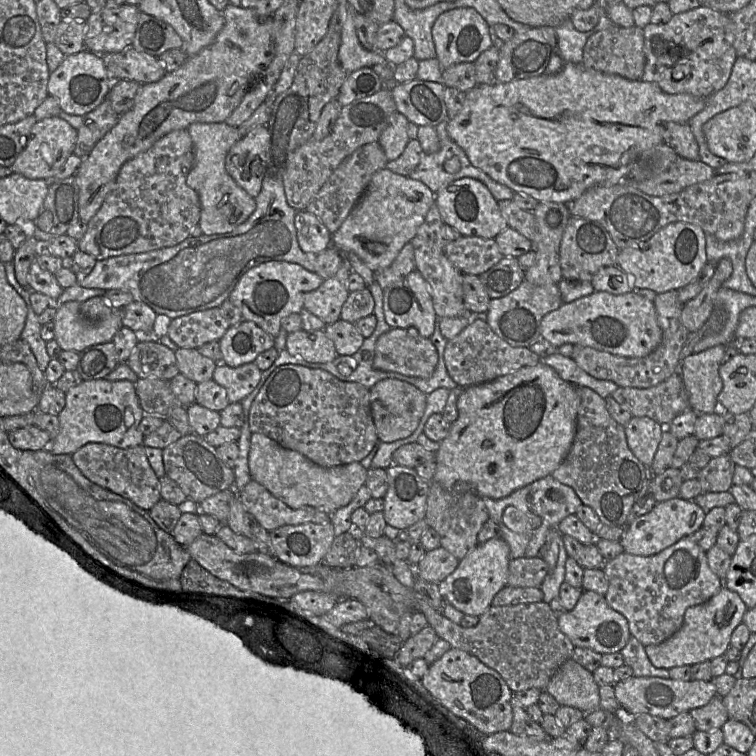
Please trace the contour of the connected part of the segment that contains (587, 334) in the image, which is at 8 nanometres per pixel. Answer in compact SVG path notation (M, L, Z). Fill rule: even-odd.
M636 290L614 295L595 291L546 314L541 321L541 336L552 347L563 344L581 345L613 355L639 358L650 354L662 340L654 302L639 295Z

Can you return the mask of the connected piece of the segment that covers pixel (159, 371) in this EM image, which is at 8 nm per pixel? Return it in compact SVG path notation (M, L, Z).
M154 340L139 341L126 363L139 378L170 381L180 373L175 352Z

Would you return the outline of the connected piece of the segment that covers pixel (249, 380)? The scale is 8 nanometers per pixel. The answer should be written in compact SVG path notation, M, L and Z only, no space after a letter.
M254 362L239 367L218 363L213 380L224 387L231 403L241 403L258 385L262 371Z

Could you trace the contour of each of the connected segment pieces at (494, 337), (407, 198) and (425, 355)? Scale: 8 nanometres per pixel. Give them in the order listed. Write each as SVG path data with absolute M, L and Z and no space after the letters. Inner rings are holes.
M474 316L471 322L447 342L444 362L449 376L458 387L469 387L492 381L525 366L541 362L541 356L527 347L515 347L500 338L484 317Z
M387 168L381 169L372 176L356 206L332 234L332 246L344 256L348 253L356 254L373 271L389 268L402 248L414 238L434 202L435 193L421 181L396 174Z
M391 328L377 339L373 367L427 379L434 373L438 359L431 339L419 335L416 328Z

